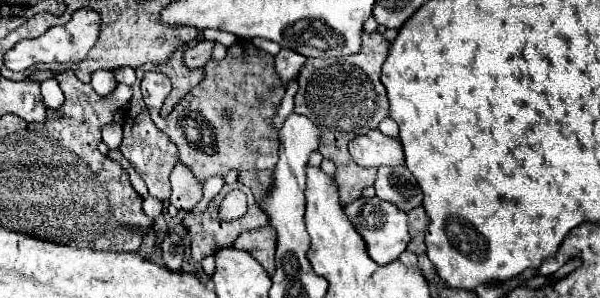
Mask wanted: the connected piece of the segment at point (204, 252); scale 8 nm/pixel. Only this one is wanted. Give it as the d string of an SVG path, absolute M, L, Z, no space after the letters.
M217 198L209 204L205 214L199 214L199 216L187 214L183 224L189 230L189 238L191 238L191 258L195 262L201 262L217 248L233 244L233 240L241 232L269 224L269 218L265 218L265 214L259 210L257 204L249 204L245 216L225 222L219 216L219 198Z

